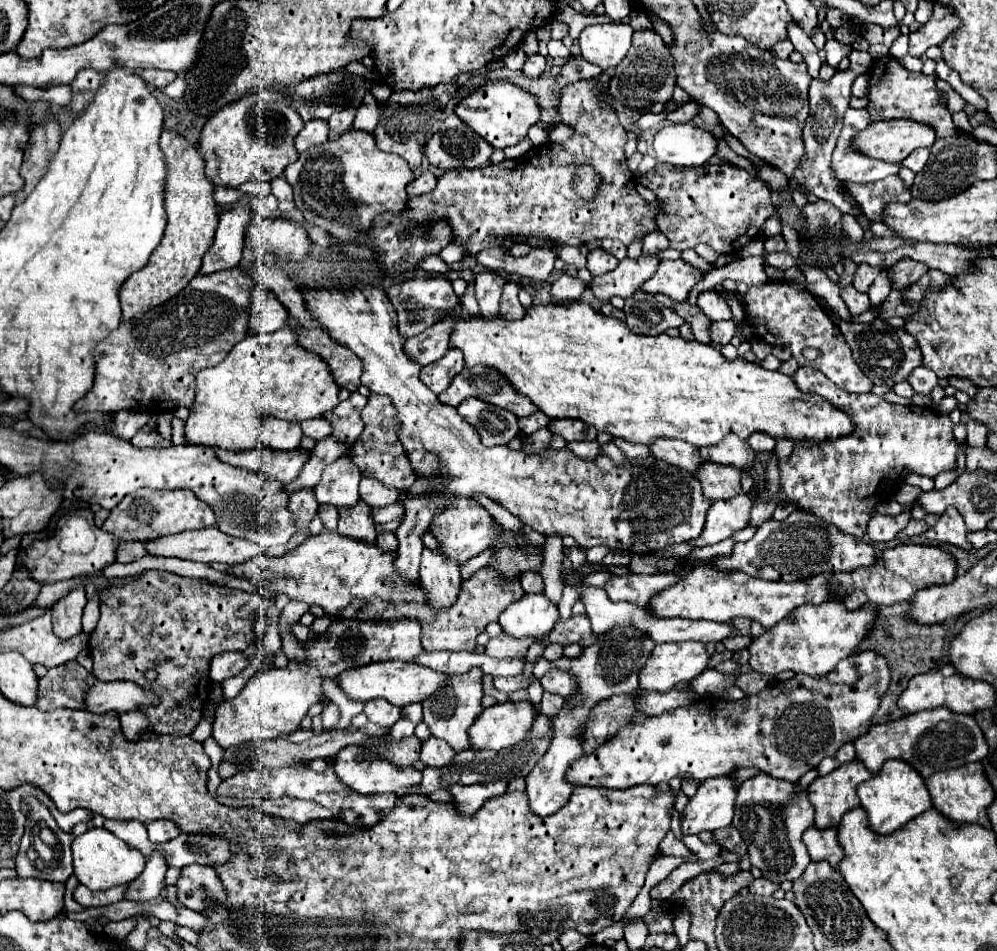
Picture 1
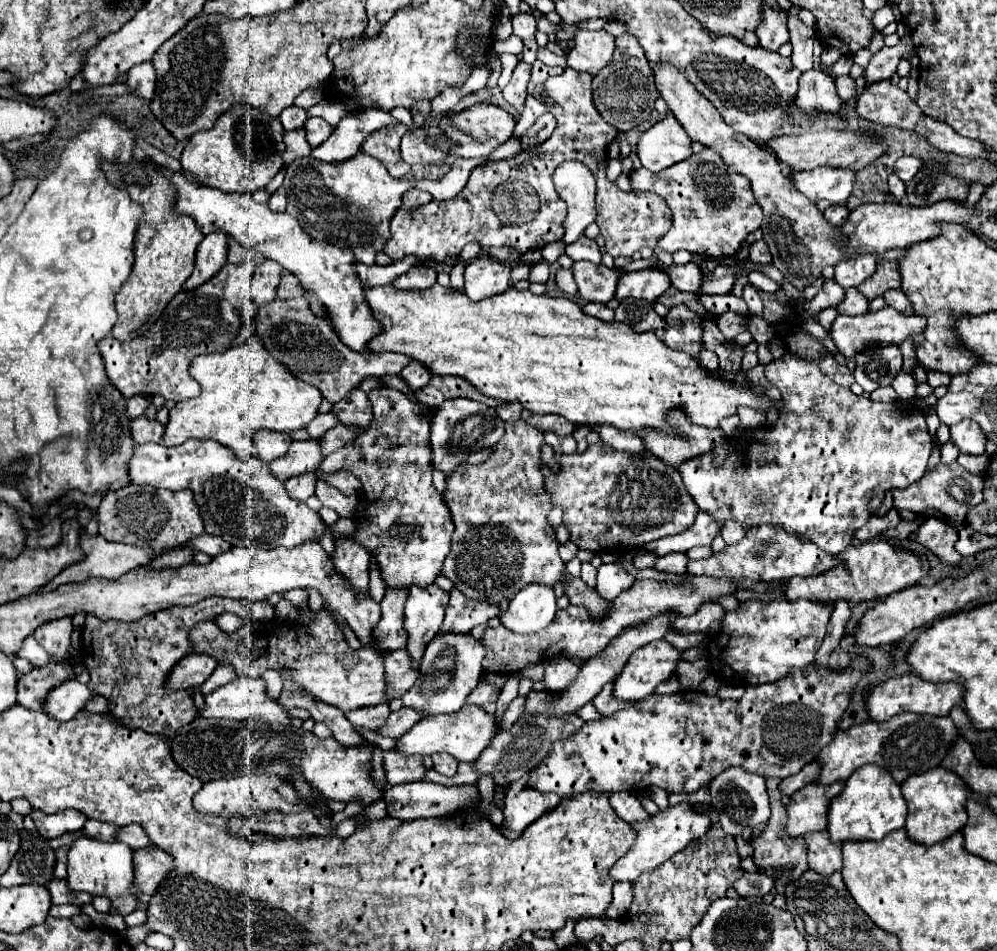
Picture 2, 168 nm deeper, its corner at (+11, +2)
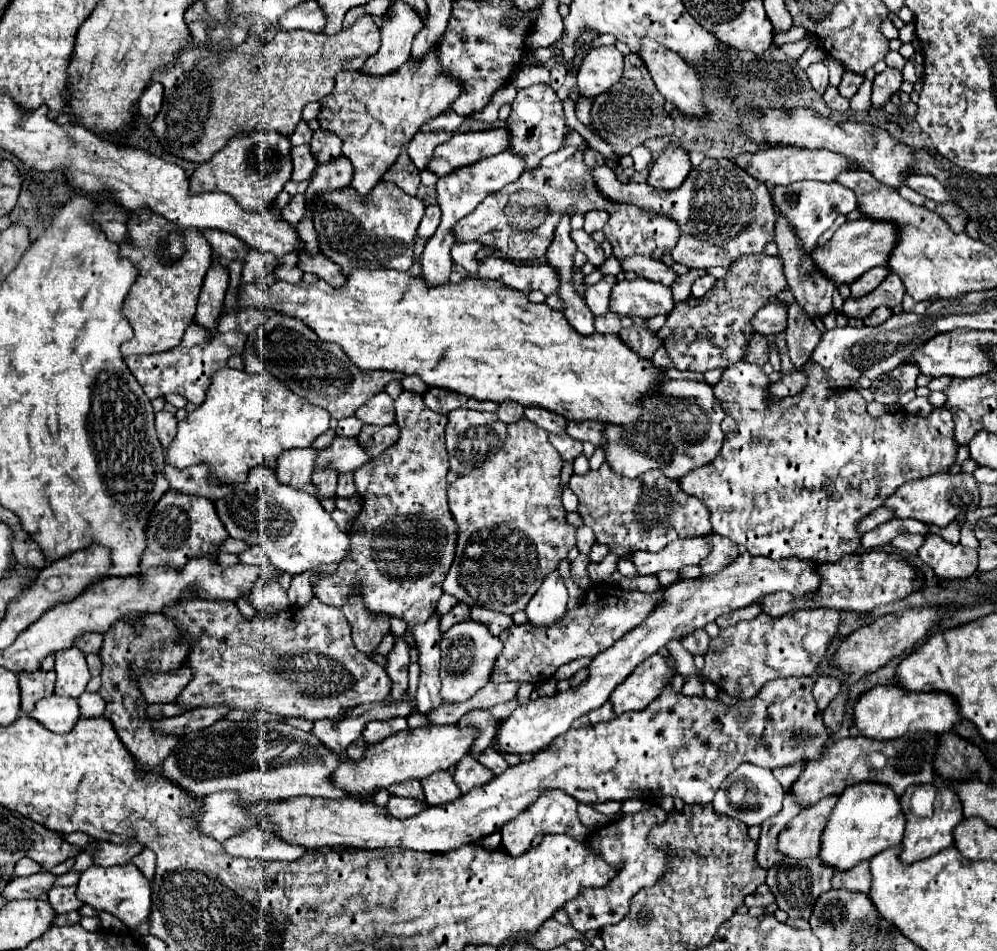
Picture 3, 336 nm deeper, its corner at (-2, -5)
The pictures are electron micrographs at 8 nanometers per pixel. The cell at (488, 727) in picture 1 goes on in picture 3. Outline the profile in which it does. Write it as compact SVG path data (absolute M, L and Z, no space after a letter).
M457 724L449 726L423 726L415 730L403 730L395 736L385 738L379 744L371 744L365 750L365 758L361 762L345 762L333 772L333 782L347 790L351 796L361 794L375 794L379 788L387 788L393 782L403 780L421 780L425 776L431 776L437 770L451 770L457 766L459 758L471 754L471 746L475 744L475 736L479 736L479 730L473 726L461 728Z

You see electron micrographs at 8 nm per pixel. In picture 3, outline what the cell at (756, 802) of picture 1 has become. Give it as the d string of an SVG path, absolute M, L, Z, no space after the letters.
M741 764L725 780L725 784L717 790L715 800L713 800L713 808L719 810L719 814L727 814L731 818L737 818L747 828L751 828L751 826L763 824L767 818L771 818L773 814L777 814L781 810L783 796L785 796L785 792L783 792L781 784L775 780L775 776L773 776L771 770L759 768L755 764Z

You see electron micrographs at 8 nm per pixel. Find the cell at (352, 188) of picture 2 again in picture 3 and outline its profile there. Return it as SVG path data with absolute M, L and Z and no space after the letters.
M379 182L367 198L359 198L351 186L319 194L311 204L313 224L319 236L319 250L343 270L383 268L407 272L413 264L413 238L425 200L403 194L393 182Z

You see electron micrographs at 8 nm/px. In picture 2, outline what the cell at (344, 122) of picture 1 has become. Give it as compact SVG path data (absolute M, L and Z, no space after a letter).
M308 117L304 123L304 131L306 131L306 141L310 143L310 147L318 147L330 137L332 127L320 117Z

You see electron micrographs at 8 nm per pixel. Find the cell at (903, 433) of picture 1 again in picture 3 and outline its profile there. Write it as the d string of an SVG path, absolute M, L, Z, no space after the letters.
M811 358L799 372L807 378L807 386L795 396L767 404L765 390L769 378L763 370L749 362L729 366L713 390L725 402L725 412L737 420L739 430L725 436L725 444L713 462L691 470L679 484L709 508L715 534L743 544L753 556L771 556L775 560L797 556L815 562L837 562L857 552L861 546L857 524L875 508L883 506L899 486L949 470L957 452L953 420L945 408L937 408L925 418L903 410L871 416L865 398L857 390L839 390L835 394L827 386L827 372Z

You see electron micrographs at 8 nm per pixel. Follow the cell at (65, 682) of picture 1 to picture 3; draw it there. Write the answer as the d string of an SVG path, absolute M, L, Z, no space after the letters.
M35 670L29 674L31 682L29 684L21 684L21 714L29 716L37 704L37 700L47 698L53 694L53 686L55 686L55 672L43 672L43 670Z

